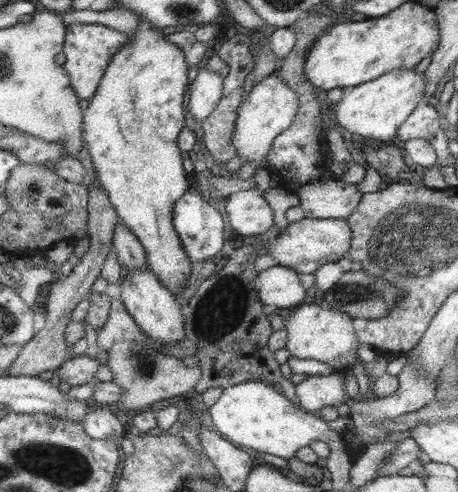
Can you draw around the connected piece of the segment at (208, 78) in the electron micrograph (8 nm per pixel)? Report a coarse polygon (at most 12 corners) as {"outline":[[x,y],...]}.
{"outline":[[199,67],[186,112],[208,119],[224,95],[225,79]]}

